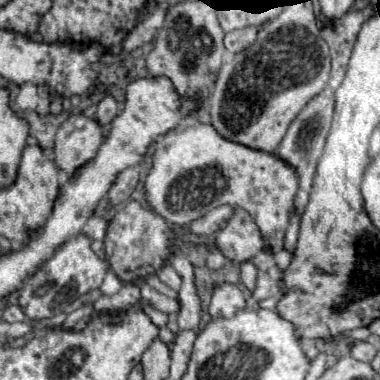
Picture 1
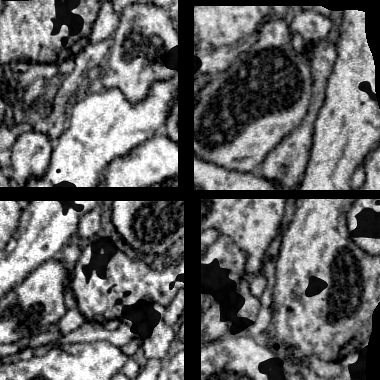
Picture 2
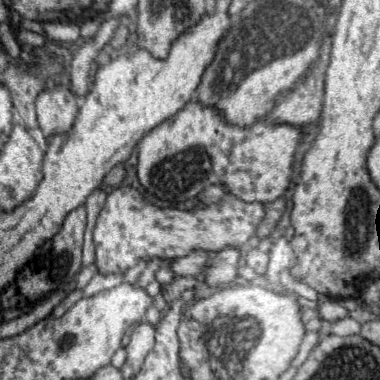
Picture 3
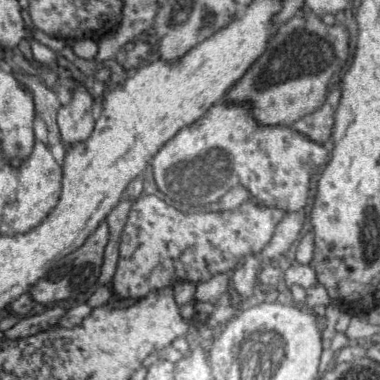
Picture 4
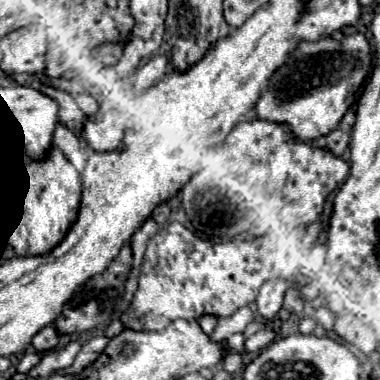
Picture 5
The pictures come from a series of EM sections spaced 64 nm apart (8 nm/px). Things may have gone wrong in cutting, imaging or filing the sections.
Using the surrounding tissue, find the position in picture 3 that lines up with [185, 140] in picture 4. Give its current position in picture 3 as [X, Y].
[173, 131]

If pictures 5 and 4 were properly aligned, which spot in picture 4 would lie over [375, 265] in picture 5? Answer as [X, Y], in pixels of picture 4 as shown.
[366, 246]

